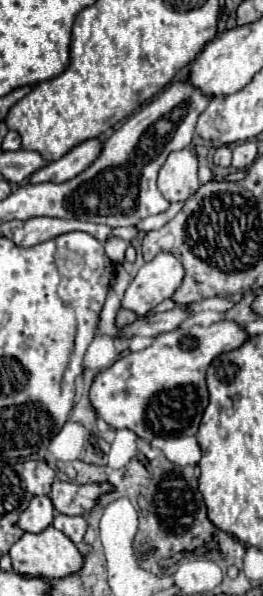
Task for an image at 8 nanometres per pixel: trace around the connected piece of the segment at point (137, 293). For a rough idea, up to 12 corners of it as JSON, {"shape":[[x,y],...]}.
{"shape":[[172,253],[146,261],[122,307],[146,315],[180,287]]}

